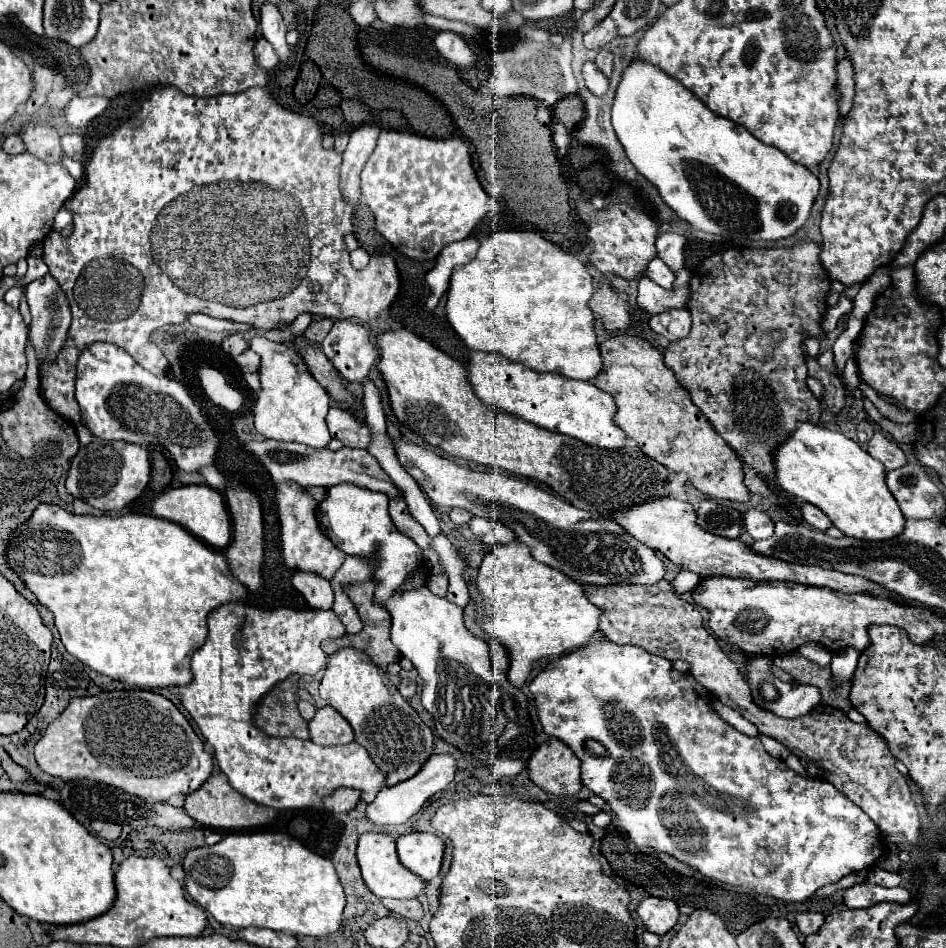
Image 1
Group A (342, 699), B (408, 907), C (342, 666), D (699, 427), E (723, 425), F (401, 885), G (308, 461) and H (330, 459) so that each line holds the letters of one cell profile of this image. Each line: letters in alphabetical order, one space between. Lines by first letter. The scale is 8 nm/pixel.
A C
B
D
E
F
G H

